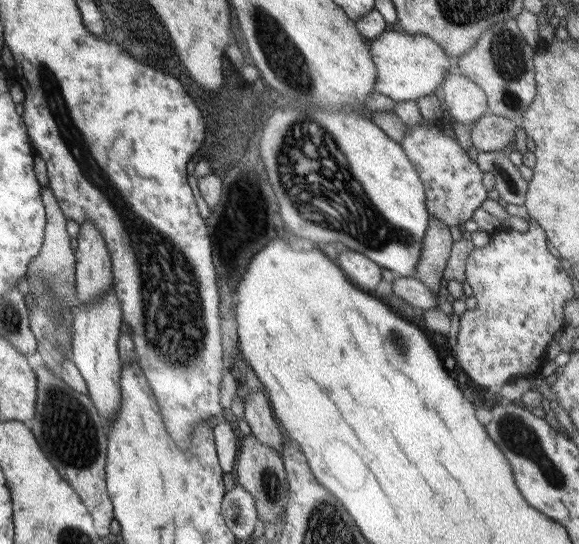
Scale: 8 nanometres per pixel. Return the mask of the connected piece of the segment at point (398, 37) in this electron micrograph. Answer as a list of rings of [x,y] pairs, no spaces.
[[[389,27],[378,38],[368,41],[368,47],[371,60],[377,67],[375,91],[396,102],[417,101],[423,96],[435,93],[445,80],[445,72],[457,64],[456,60],[445,55],[441,45],[437,45],[431,37],[407,35],[397,27]]]

